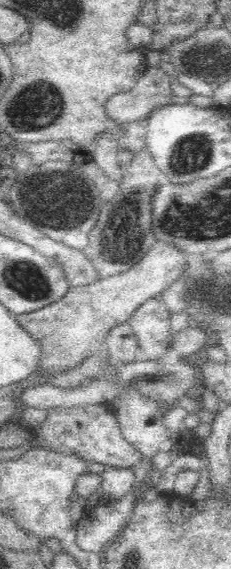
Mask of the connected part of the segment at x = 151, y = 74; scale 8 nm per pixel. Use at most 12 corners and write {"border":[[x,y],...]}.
{"border":[[161,68],[129,92],[107,100],[117,122],[145,118],[151,110],[173,106],[173,76]]}

